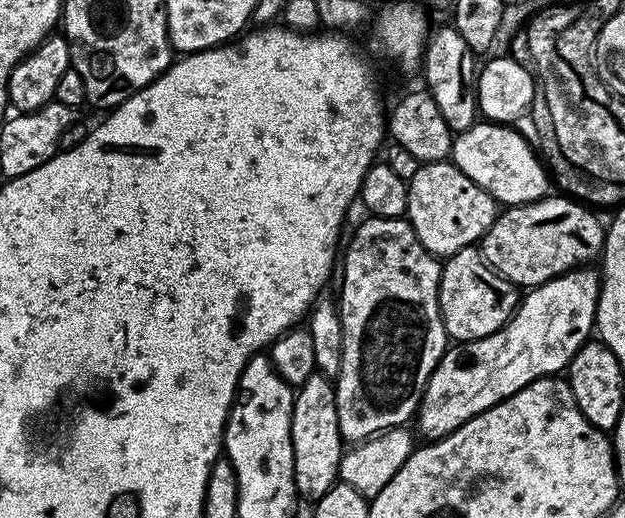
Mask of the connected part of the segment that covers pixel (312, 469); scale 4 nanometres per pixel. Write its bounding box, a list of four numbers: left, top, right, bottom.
[291,374,345,501]

